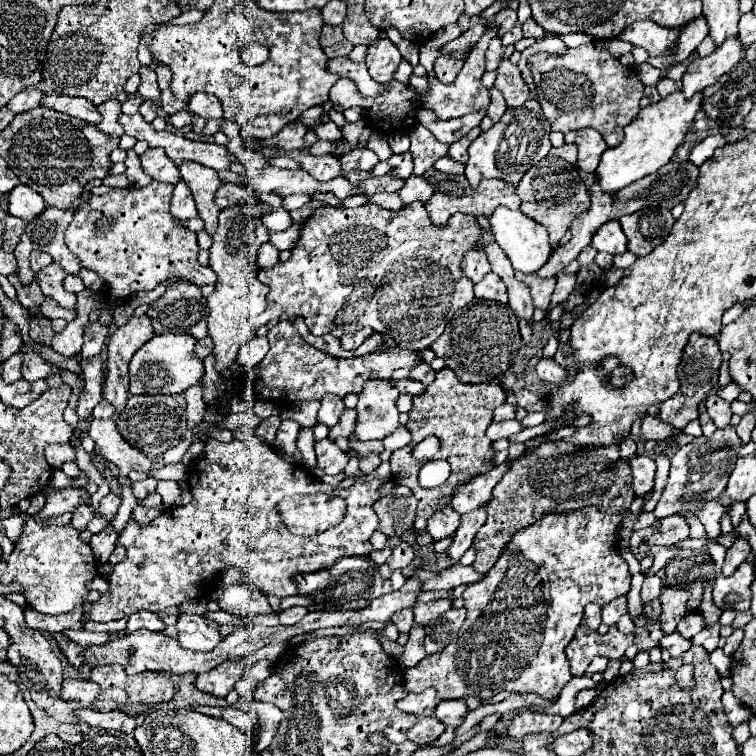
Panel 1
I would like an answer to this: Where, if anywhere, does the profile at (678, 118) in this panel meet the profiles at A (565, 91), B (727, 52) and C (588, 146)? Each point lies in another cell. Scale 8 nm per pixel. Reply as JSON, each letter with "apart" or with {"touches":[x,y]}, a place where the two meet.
{"A":{"touches":[624,128]},"B":{"touches":[691,95]},"C":{"touches":[600,159]}}

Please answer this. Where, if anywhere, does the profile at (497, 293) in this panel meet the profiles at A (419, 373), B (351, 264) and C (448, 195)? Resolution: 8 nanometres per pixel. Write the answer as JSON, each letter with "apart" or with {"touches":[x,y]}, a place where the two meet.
{"A":"apart","B":{"touches":[473,290]},"C":"apart"}

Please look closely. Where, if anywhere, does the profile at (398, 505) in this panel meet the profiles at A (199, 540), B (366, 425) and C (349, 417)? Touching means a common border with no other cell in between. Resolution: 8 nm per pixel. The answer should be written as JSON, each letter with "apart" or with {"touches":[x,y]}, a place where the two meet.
{"A":{"touches":[376,513]},"B":"apart","C":"apart"}

